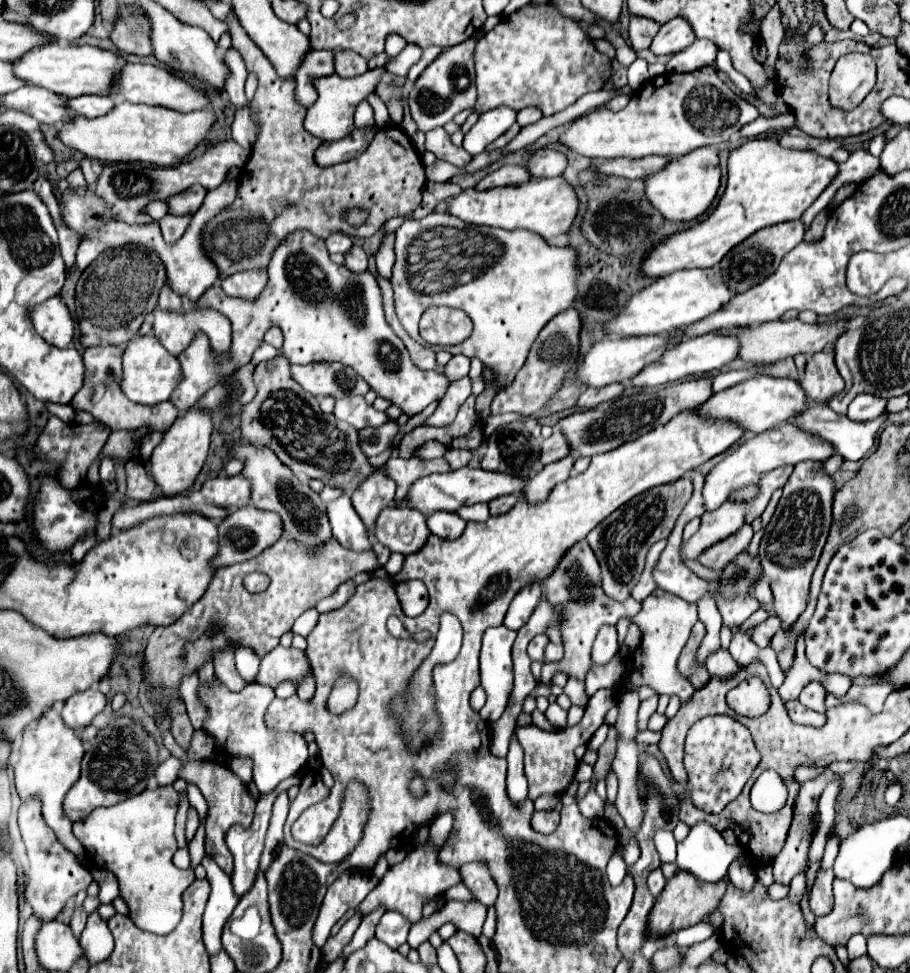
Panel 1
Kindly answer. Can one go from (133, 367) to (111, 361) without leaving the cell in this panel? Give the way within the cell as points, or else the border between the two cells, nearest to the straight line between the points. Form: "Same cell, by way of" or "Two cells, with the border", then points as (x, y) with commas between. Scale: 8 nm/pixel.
Two cells, with the border (124, 346), (125, 350), (122, 358), (122, 390), (124, 394), (132, 402), (148, 406), (169, 401)

